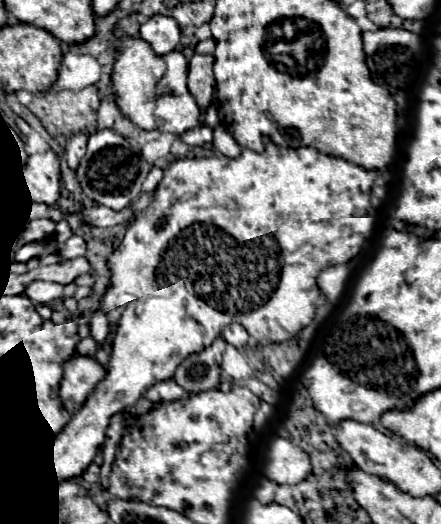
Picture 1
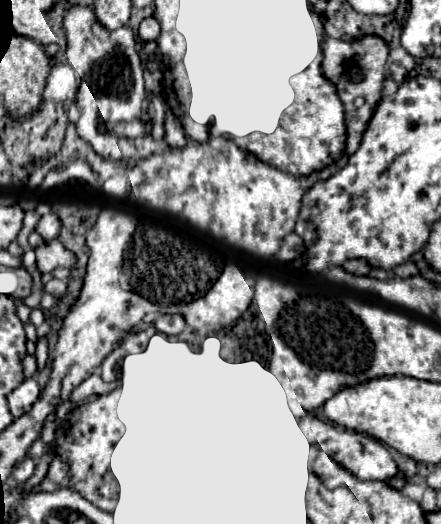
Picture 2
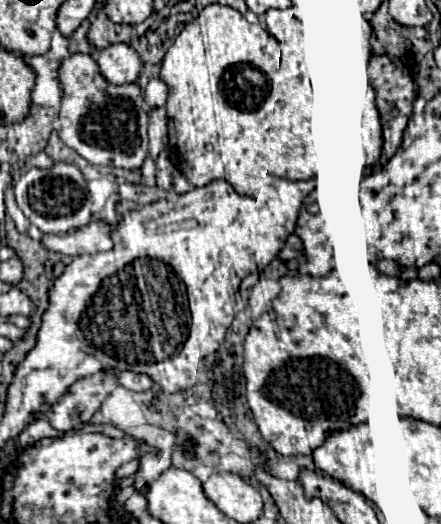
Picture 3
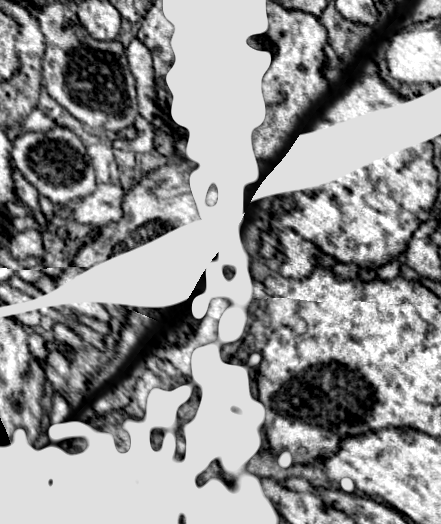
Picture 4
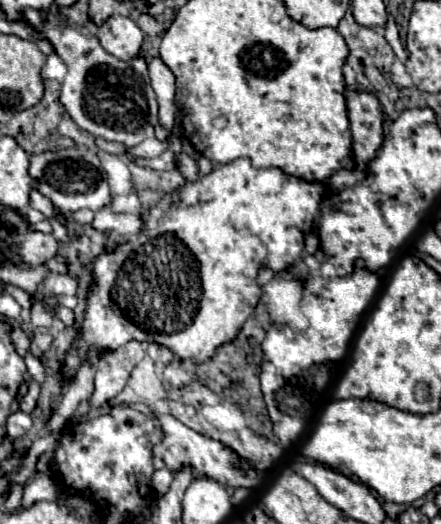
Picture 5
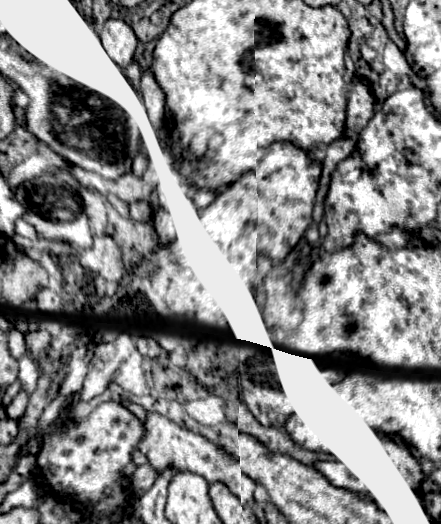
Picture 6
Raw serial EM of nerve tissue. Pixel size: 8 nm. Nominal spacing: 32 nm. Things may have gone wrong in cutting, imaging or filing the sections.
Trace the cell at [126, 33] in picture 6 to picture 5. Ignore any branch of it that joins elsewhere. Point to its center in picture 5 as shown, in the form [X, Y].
[120, 36]

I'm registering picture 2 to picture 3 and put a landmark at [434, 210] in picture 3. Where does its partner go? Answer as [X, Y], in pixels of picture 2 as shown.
[406, 201]

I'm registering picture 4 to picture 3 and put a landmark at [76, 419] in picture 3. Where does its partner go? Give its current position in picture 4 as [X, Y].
[117, 406]

